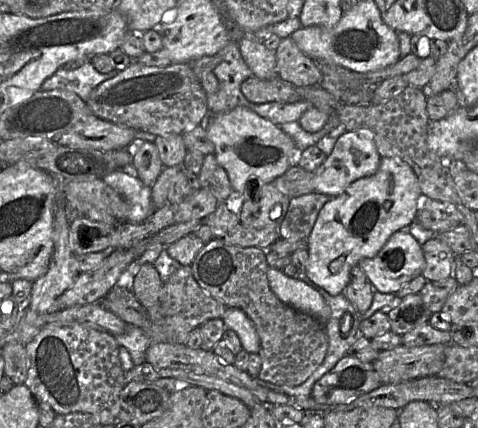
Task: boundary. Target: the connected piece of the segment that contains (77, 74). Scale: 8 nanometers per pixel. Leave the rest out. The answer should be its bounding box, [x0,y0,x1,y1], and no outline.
[42,61,118,102]

